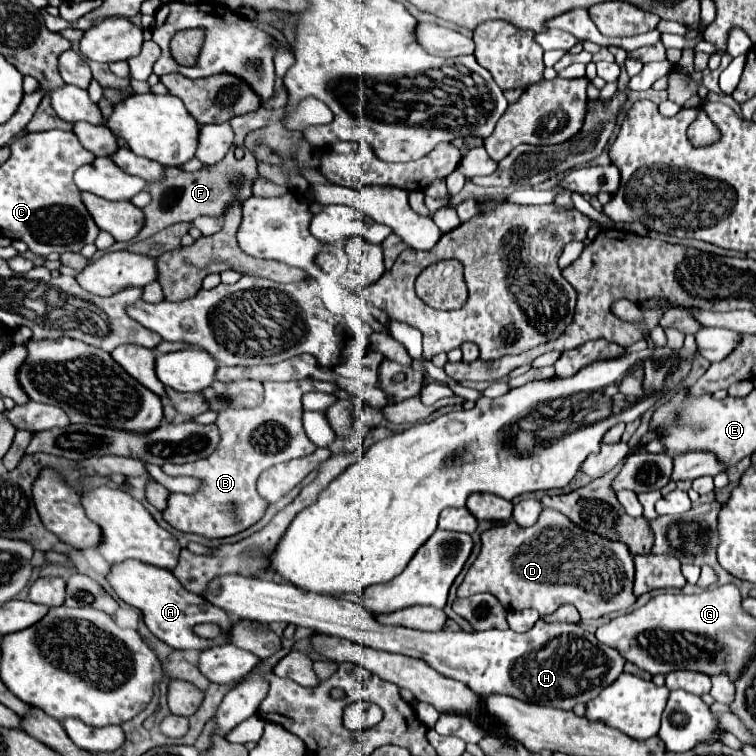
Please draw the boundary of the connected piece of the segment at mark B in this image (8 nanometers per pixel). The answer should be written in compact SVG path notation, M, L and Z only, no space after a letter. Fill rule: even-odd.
M299 379L299 381L265 381L265 399L255 409L223 409L217 413L217 429L221 441L217 451L207 459L185 463L185 465L165 465L165 473L169 475L189 475L201 479L201 487L191 495L169 495L167 509L163 511L163 519L183 533L197 533L207 539L223 539L245 531L255 525L265 509L267 501L259 497L255 483L259 475L277 465L281 461L291 461L297 457L311 455L317 445L307 437L301 423L301 397L307 391L325 391L335 393L337 385L315 381L315 379Z

